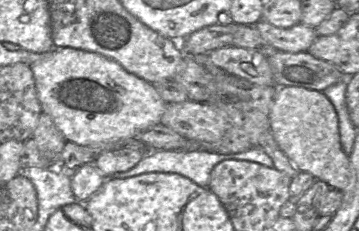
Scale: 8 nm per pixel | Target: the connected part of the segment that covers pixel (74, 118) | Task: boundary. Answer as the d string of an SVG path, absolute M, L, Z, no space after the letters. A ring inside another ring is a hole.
M54 47L43 59L30 67L42 112L52 118L66 141L79 145L113 144L122 139L136 138L146 128L160 123L167 106L152 83L129 73L114 60L99 53Z

